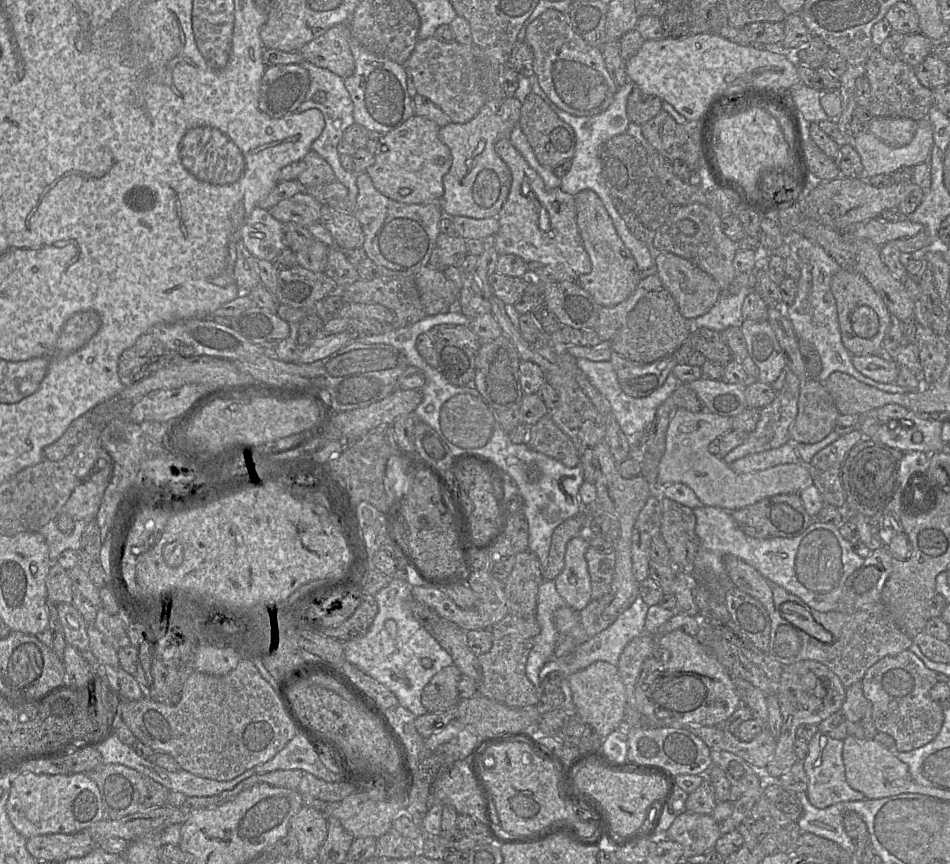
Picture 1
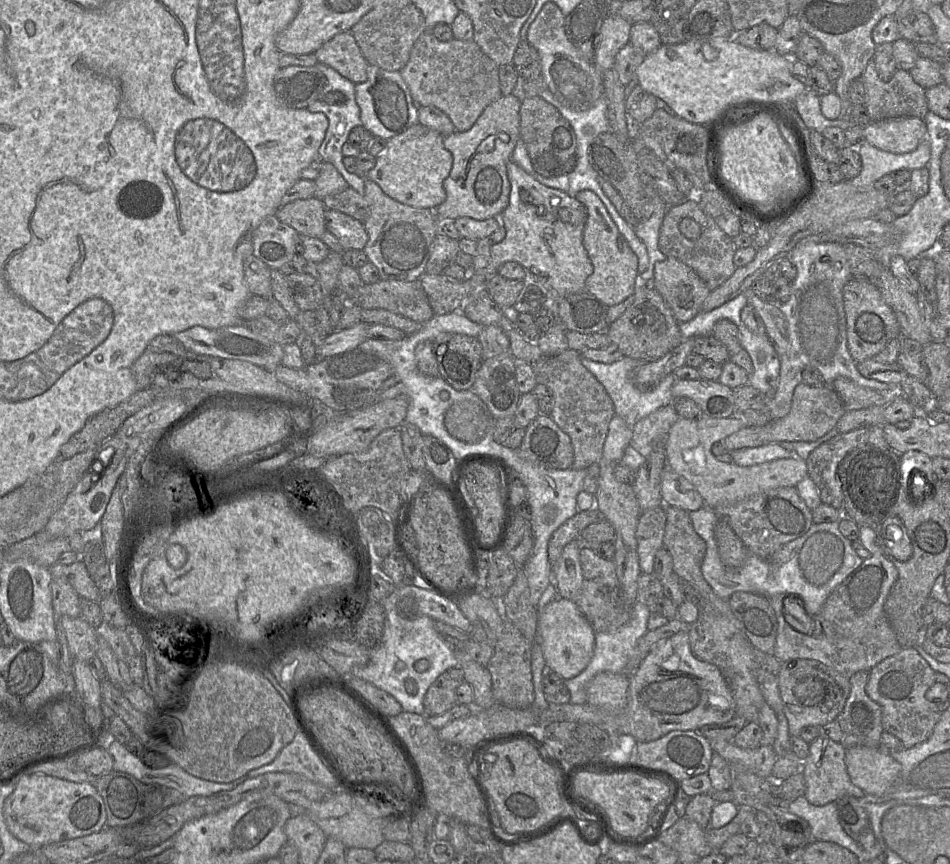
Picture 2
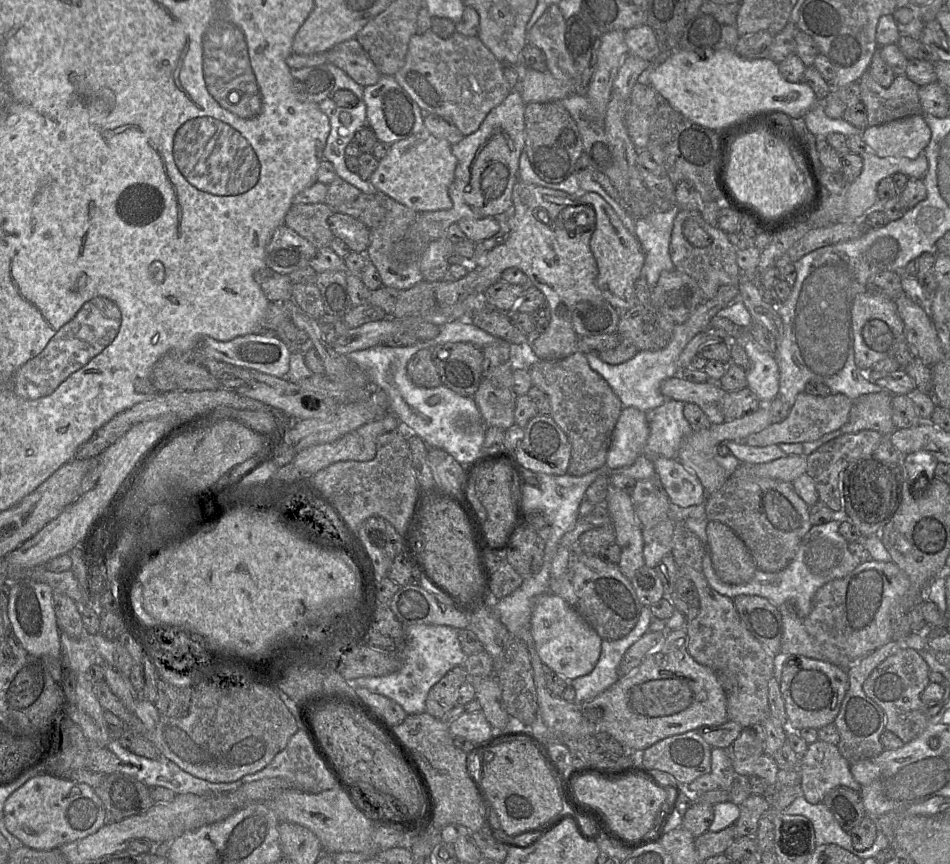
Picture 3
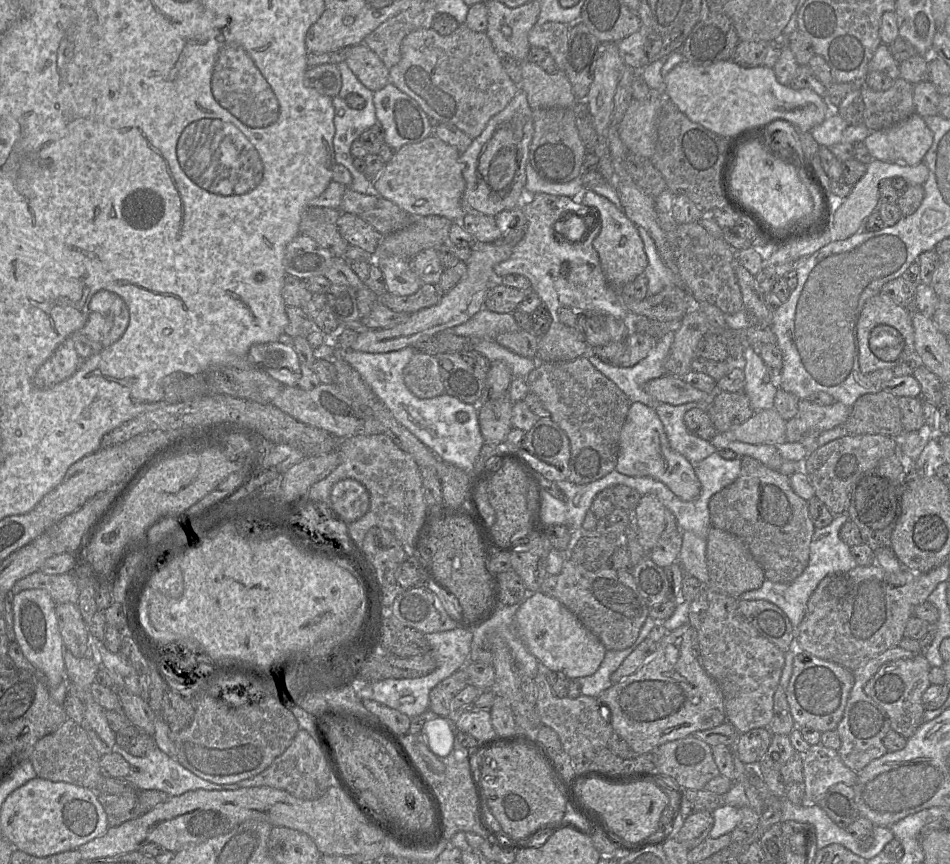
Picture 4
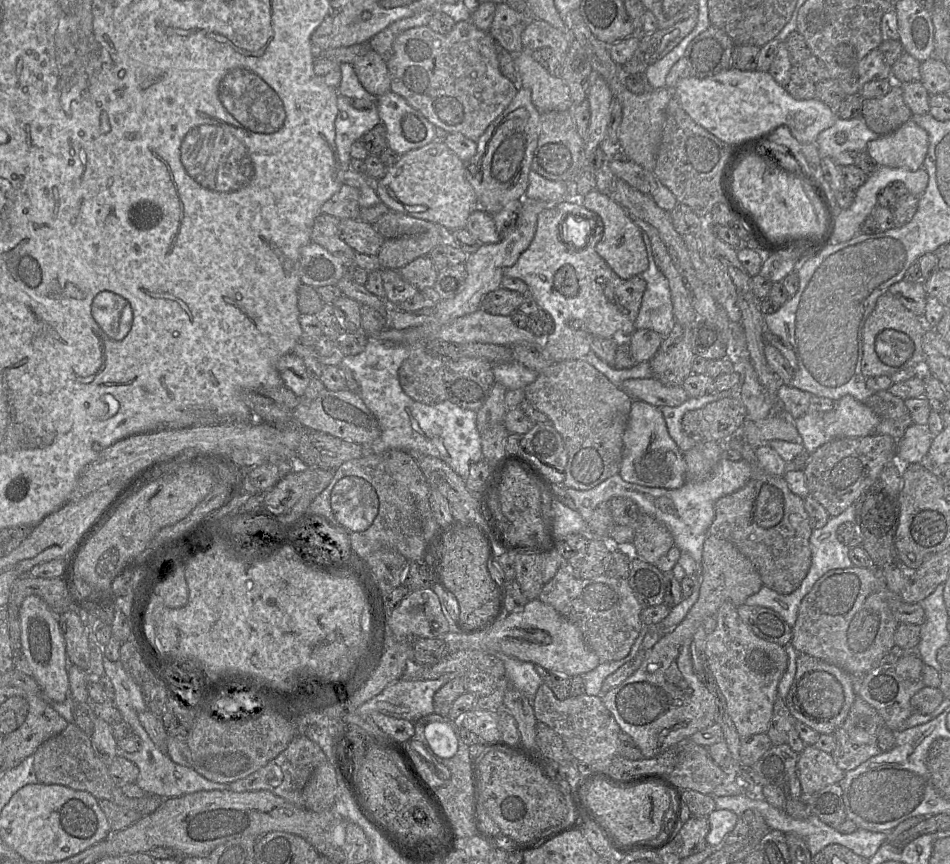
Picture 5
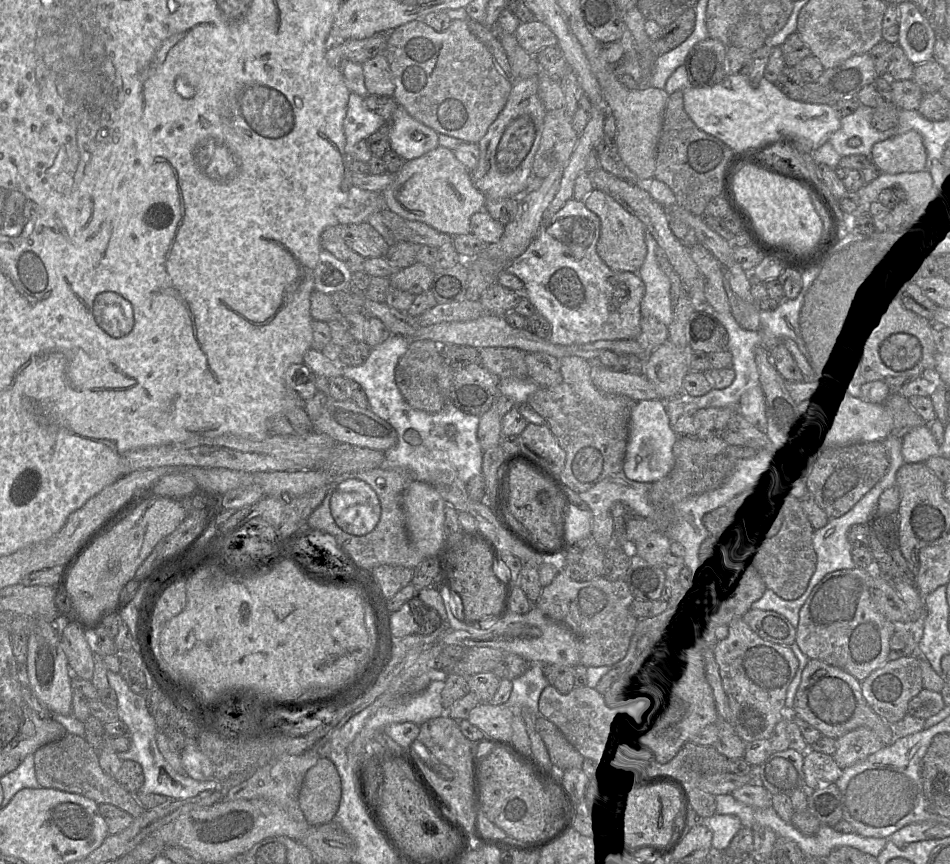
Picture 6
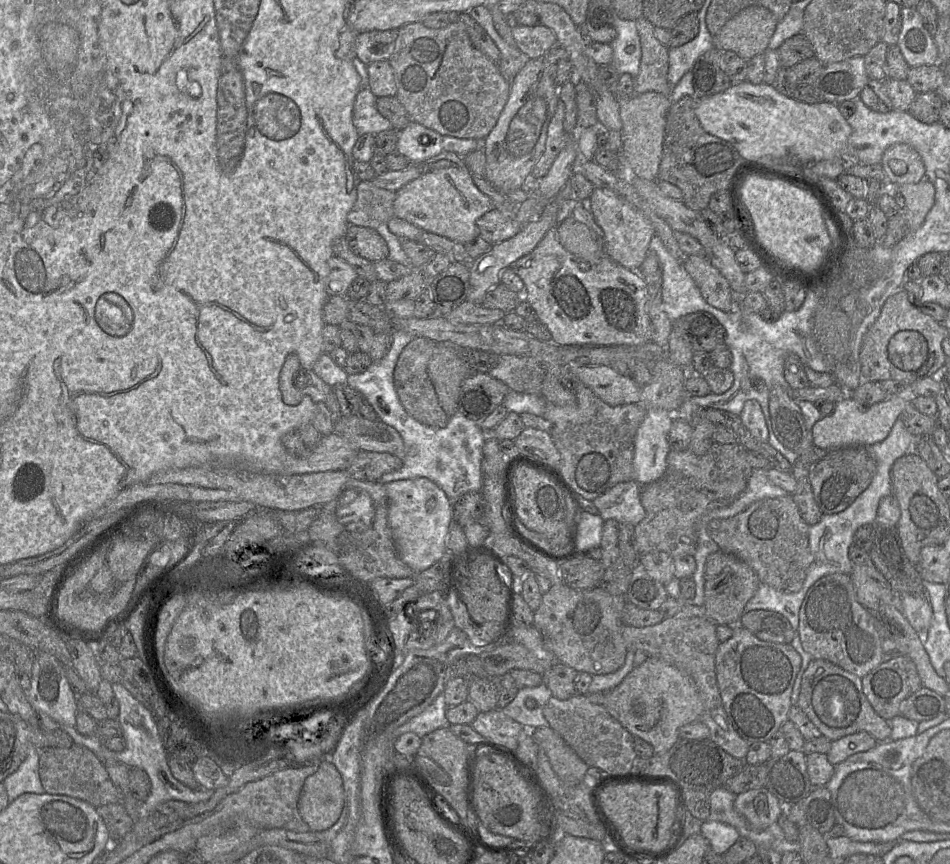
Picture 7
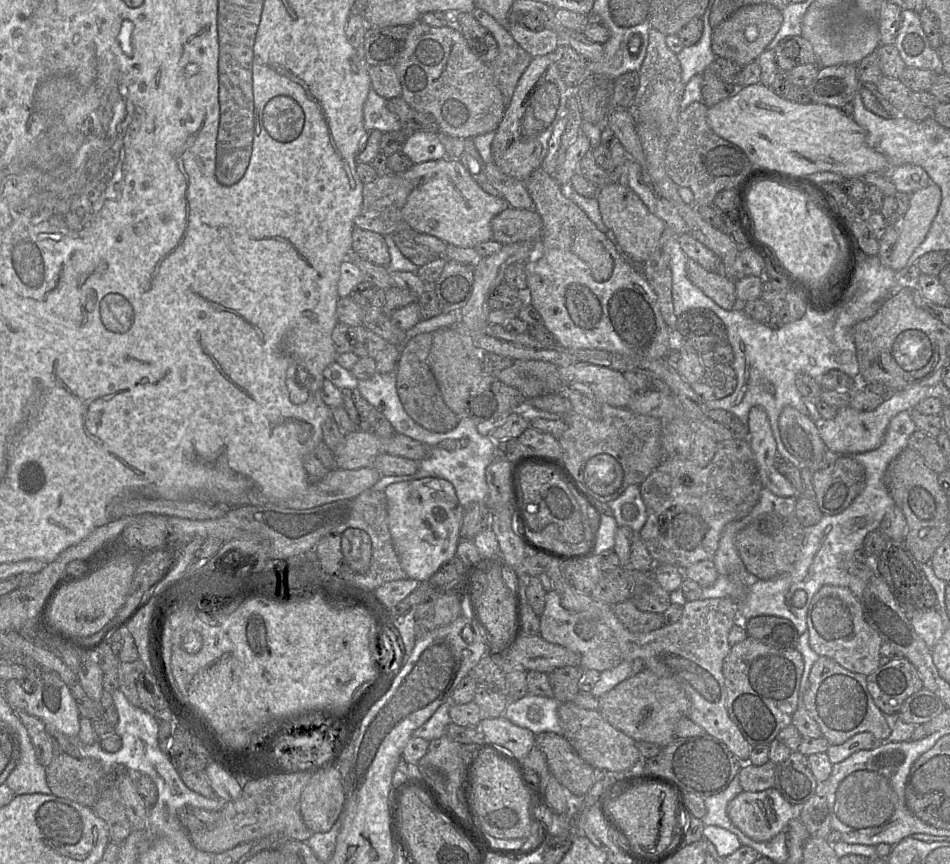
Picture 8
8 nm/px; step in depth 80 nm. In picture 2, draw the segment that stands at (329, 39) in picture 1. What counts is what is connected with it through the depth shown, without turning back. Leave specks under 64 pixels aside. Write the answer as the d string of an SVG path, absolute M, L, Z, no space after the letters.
M351 31L335 35L314 52L319 63L335 69L354 84L367 80L368 62Z

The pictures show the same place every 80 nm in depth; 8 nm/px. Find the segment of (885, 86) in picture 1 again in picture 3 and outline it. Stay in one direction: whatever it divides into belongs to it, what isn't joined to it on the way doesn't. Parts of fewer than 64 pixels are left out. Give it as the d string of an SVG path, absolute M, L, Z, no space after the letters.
M867 70L859 84L861 101L867 110L868 126L923 114L918 94L919 86L905 74L896 76L889 87L883 87Z

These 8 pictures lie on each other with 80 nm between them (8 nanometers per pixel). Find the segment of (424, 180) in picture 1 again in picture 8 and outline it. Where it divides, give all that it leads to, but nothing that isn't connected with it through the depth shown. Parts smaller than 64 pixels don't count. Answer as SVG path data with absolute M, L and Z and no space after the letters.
M443 159L446 159L445 167L409 194L402 209L404 222L414 231L459 247L474 248L481 242L493 240L491 221L509 206L503 198L485 192L459 159Z

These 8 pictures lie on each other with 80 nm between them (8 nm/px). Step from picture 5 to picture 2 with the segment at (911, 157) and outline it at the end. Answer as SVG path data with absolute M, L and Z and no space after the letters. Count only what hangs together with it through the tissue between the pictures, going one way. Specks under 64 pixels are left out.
M899 117L871 121L864 127L864 138L873 146L892 153L915 150L927 137L927 125L918 117Z

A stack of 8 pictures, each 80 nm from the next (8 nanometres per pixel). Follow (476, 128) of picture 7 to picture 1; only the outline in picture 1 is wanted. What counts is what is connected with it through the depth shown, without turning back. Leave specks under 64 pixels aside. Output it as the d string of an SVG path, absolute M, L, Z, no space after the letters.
M432 36L416 43L403 66L407 76L412 78L417 93L441 108L453 123L469 122L487 102L472 45L456 41L442 43Z

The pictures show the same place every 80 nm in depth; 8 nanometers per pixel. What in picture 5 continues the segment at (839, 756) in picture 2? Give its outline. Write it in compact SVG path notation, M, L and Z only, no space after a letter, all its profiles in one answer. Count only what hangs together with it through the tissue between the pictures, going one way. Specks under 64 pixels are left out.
M807 746L800 754L797 763L797 774L803 794L811 796L825 787L839 783L845 776L832 753Z

